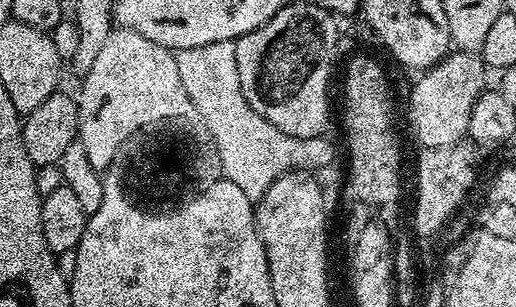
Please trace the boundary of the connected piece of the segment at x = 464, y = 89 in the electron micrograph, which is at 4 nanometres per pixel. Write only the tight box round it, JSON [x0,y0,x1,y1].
[411,52,487,145]

